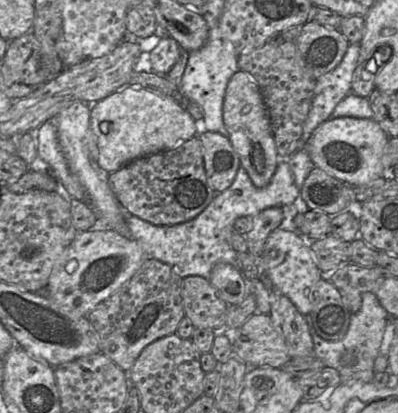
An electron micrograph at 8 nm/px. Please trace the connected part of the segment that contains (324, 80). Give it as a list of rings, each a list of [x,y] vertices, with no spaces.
[[[350,44],[339,65],[316,80],[311,108],[305,120],[297,150],[306,148],[314,130],[331,118],[336,105],[351,92],[352,77],[359,55],[360,44]]]

